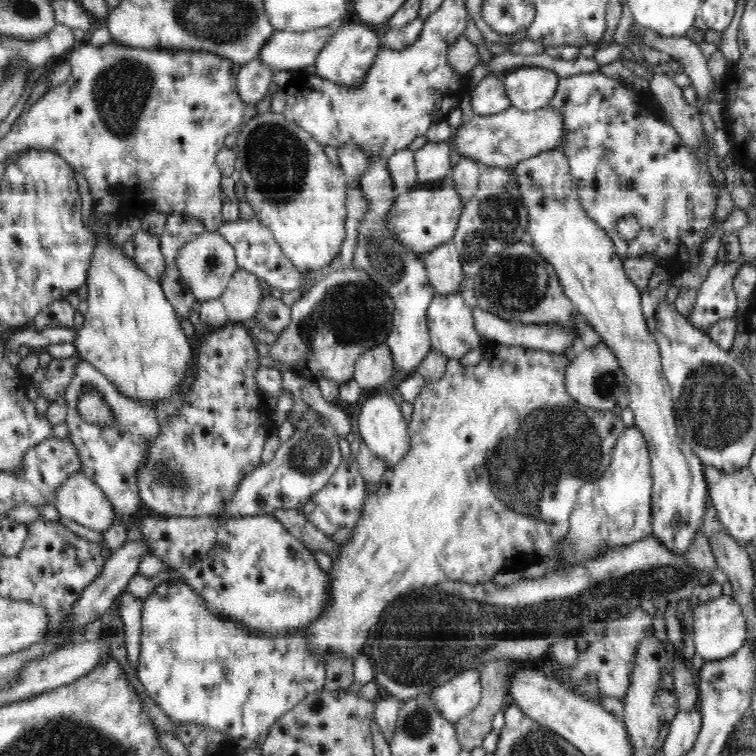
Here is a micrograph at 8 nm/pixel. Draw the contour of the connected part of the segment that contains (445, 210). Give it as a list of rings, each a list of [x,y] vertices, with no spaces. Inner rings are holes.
[[[451,184],[442,188],[418,187],[396,195],[392,208],[388,210],[388,226],[392,235],[412,253],[427,256],[436,248],[453,241],[463,208],[462,199]]]

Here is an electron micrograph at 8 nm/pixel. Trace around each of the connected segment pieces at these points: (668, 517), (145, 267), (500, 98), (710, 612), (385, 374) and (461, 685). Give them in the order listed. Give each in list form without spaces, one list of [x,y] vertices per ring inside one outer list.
[[[559,148],[541,152],[516,164],[509,172],[516,176],[523,205],[529,214],[528,228],[522,241],[530,242],[550,267],[555,268],[567,297],[616,355],[624,371],[631,400],[629,406],[635,416],[637,430],[644,435],[651,464],[653,537],[673,552],[684,554],[686,548],[692,546],[700,526],[703,526],[709,492],[701,460],[678,434],[659,343],[646,328],[638,287],[628,278],[612,240],[580,204],[564,152]]]
[[[136,233],[132,241],[136,246],[133,256],[136,267],[140,267],[150,279],[162,282],[165,264],[160,250],[161,238],[156,234]]]
[[[499,75],[486,76],[469,91],[474,115],[490,116],[500,114],[510,107],[503,79]]]
[[[722,595],[710,602],[700,602],[693,609],[692,636],[696,645],[696,653],[706,663],[724,663],[732,659],[740,648],[747,643],[747,620],[742,608],[730,596]]]
[[[384,343],[359,356],[354,380],[363,391],[370,388],[374,390],[390,380],[394,370],[392,353]]]
[[[476,668],[468,669],[434,688],[430,692],[429,702],[450,727],[455,727],[464,714],[478,706],[480,699],[480,670]]]

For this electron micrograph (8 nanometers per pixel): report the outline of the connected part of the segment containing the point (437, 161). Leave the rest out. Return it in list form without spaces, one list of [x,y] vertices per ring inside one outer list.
[[[427,142],[414,151],[418,181],[440,180],[450,172],[450,147],[448,142]]]

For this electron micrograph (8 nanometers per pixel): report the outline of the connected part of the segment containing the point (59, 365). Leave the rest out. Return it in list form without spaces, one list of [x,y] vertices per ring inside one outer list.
[[[77,354],[65,359],[51,358],[48,372],[45,373],[46,378],[39,384],[39,395],[45,396],[49,404],[58,395],[64,395],[66,386],[73,380],[74,372],[81,361]]]

